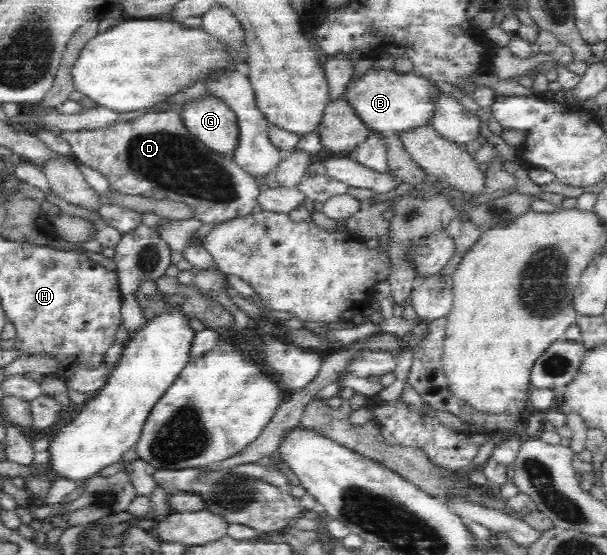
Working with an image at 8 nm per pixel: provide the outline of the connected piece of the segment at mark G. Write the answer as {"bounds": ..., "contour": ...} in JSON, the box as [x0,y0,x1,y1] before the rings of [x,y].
{"bounds":[182,95,239,158],"contour":[[[211,95],[182,106],[186,130],[209,150],[234,158],[239,145],[238,121],[225,102]]]}

